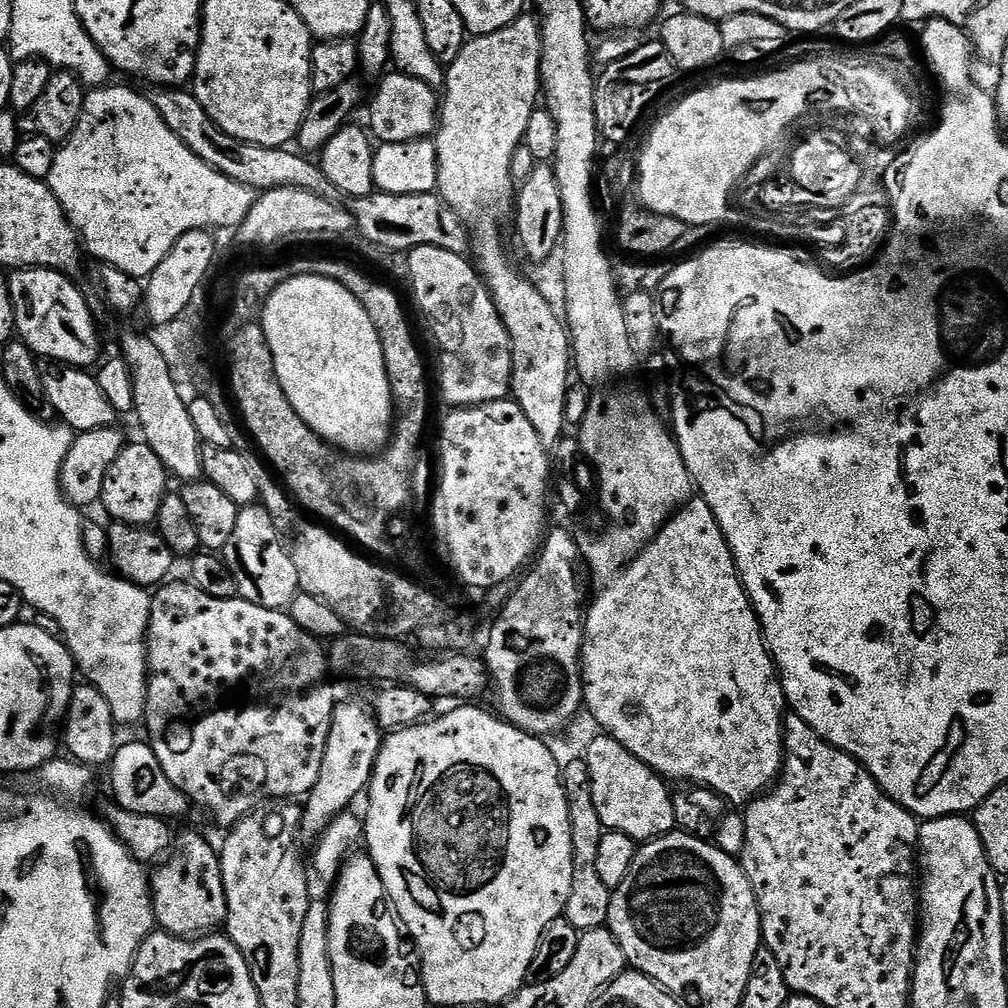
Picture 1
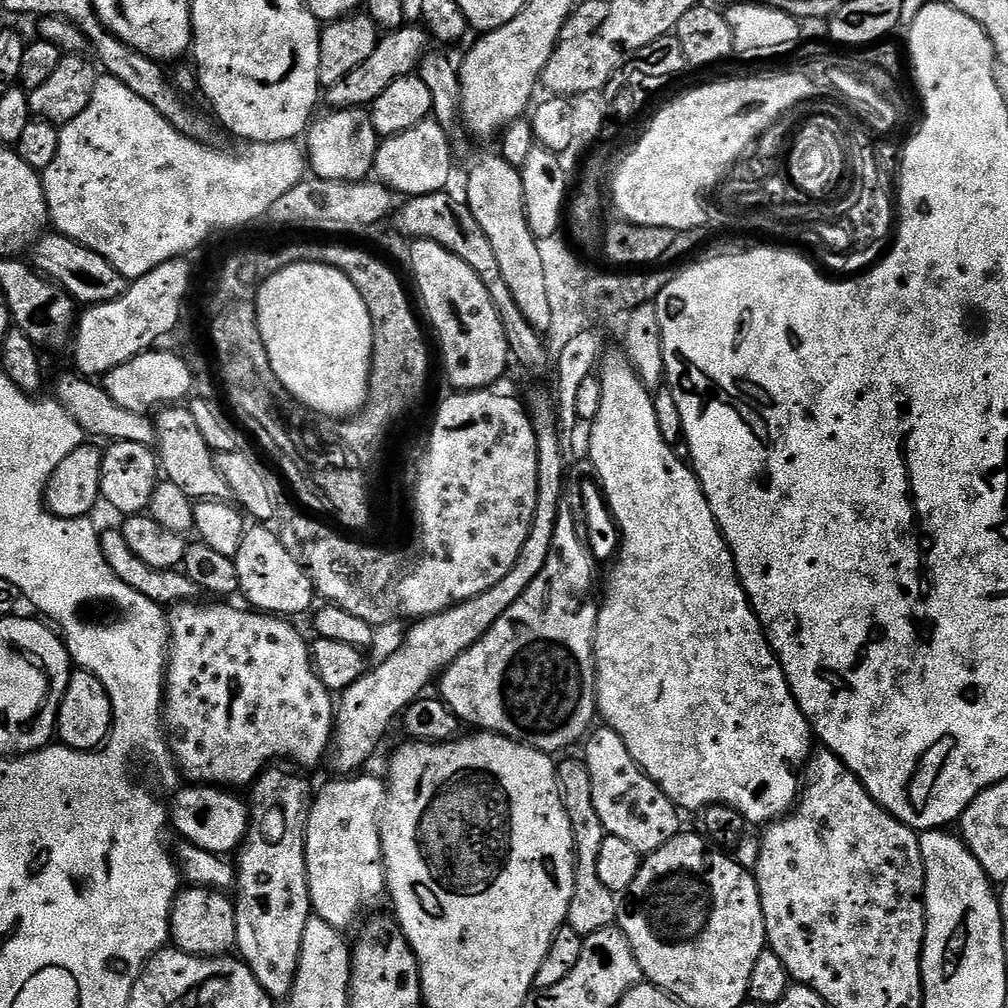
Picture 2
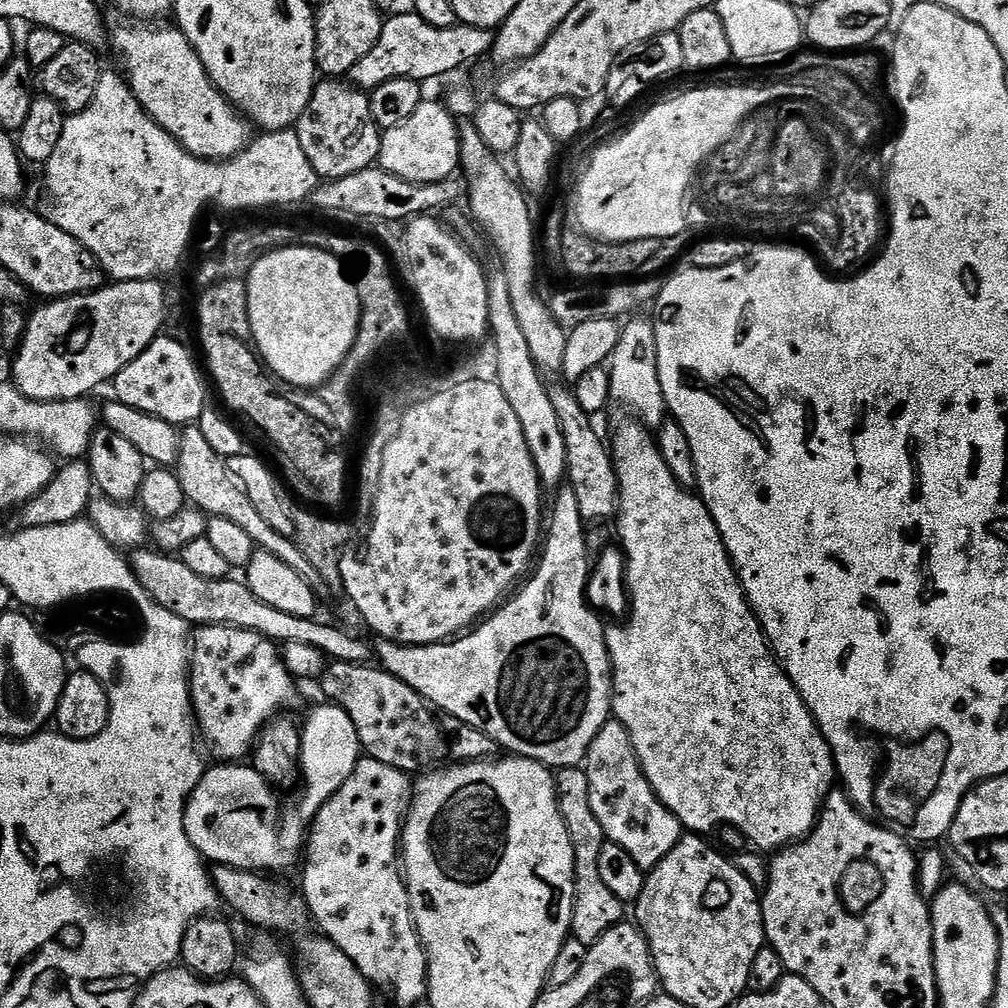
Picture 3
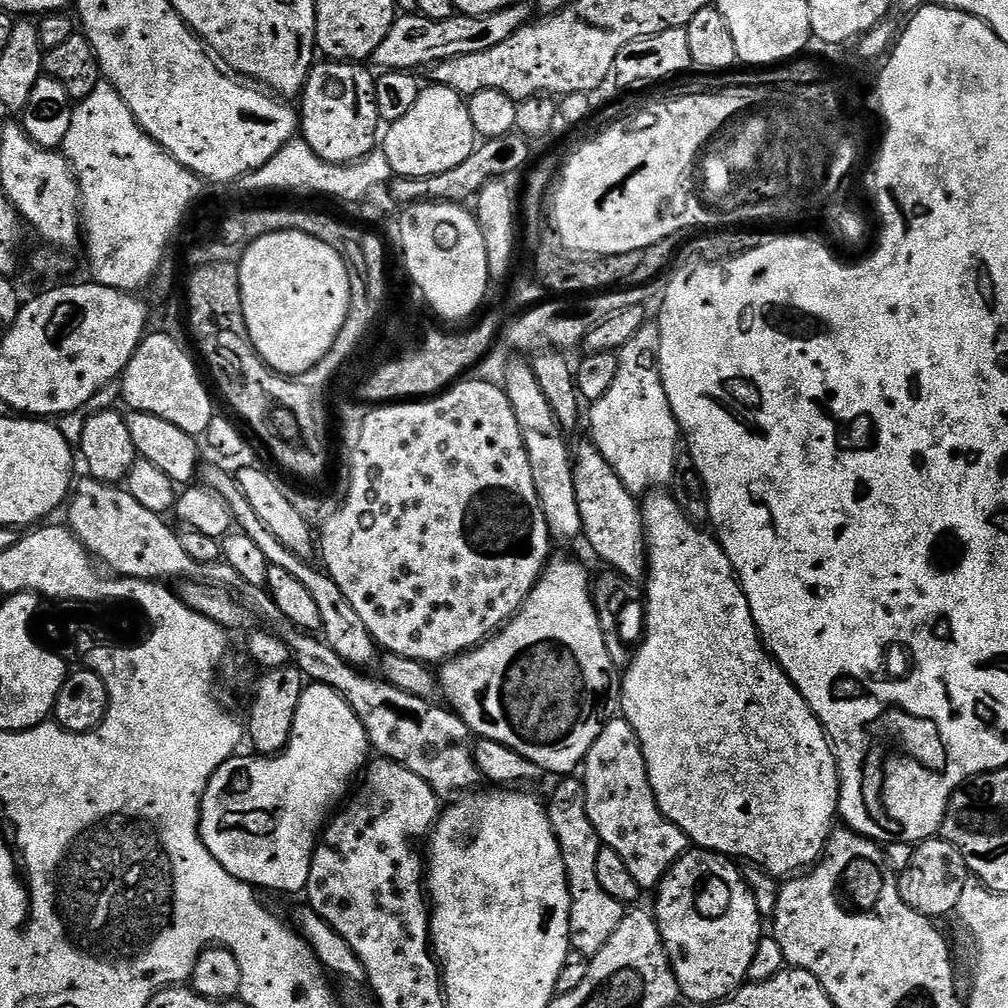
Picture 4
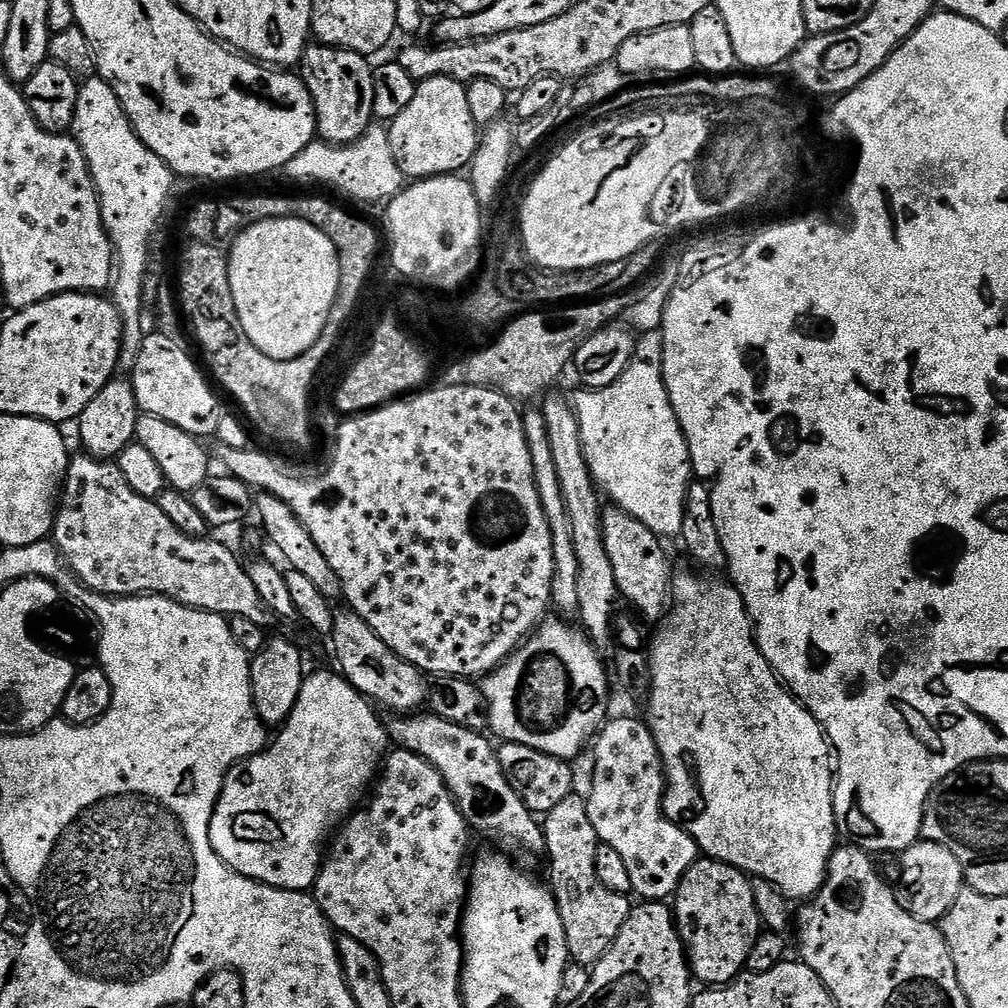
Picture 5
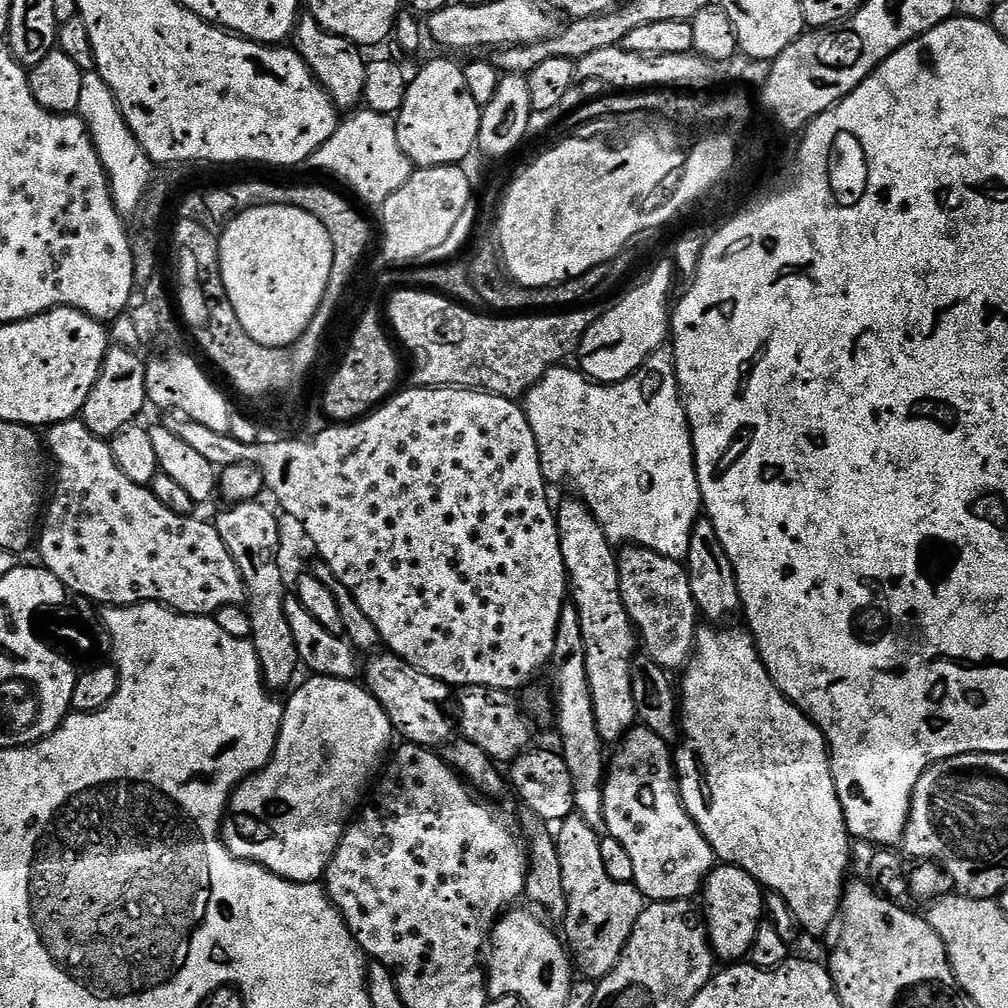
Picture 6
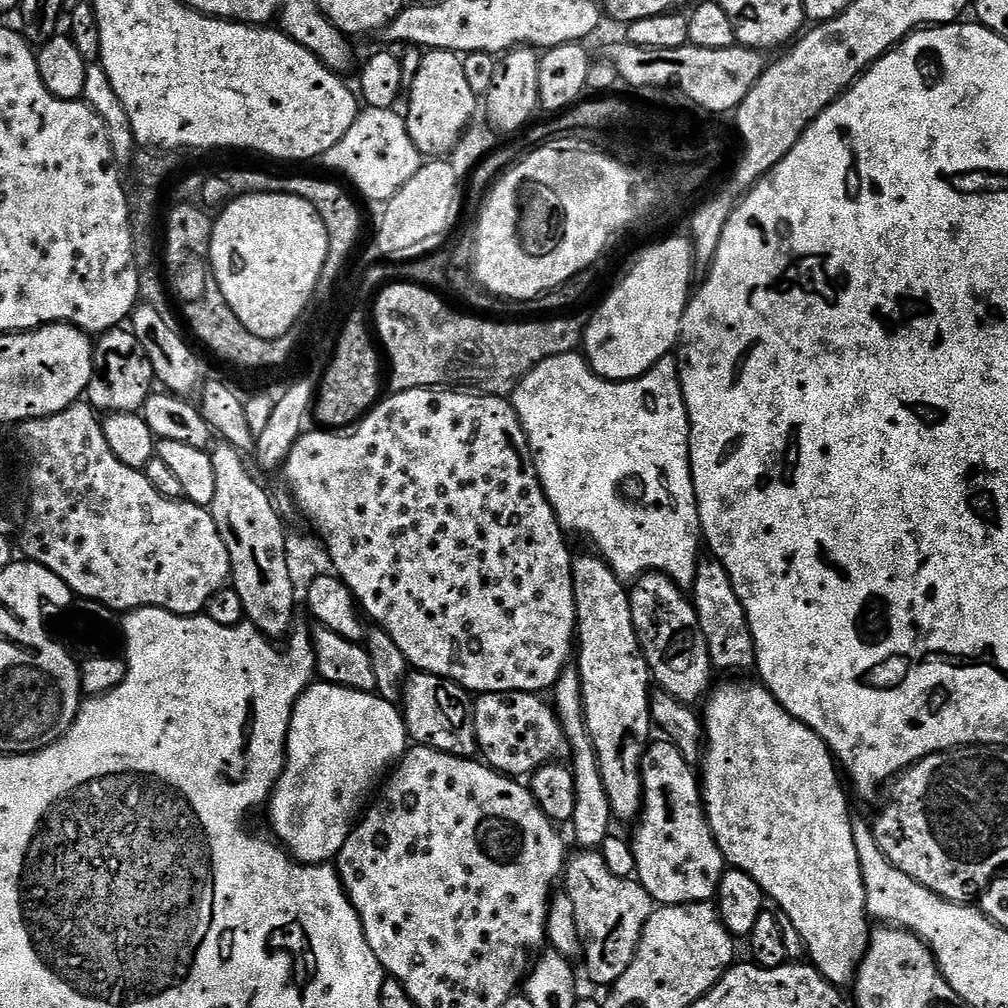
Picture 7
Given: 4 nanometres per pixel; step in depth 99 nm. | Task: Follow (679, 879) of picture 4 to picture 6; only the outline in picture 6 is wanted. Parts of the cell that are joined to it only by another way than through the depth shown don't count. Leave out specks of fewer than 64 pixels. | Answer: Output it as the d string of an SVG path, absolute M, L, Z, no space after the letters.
M721 863L713 868L702 889L702 915L708 929L708 943L720 962L740 962L752 949L754 934L765 919L765 889L746 870Z

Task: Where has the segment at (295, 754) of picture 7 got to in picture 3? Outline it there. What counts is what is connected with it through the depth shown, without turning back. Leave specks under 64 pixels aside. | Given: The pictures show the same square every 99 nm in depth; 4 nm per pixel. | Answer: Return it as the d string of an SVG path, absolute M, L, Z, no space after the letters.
M321 702L316 709L308 716L308 725L303 725L300 733L300 775L302 777L302 787L299 789L300 797L293 802L292 806L285 810L284 820L280 817L280 800L277 789L269 784L266 778L262 778L262 774L258 774L258 770L249 766L244 762L220 762L215 766L209 767L203 778L198 782L198 786L190 794L187 804L184 805L184 821L186 822L186 834L190 838L190 842L200 851L205 861L211 862L213 865L225 864L231 868L246 868L261 874L274 874L272 872L284 872L287 868L292 868L301 863L302 853L306 848L308 838L308 829L312 827L312 819L318 814L318 810L322 810L322 806L326 806L326 802L335 792L342 786L342 782L346 782L346 778L350 778L350 774L354 774L354 766L362 758L362 749L360 747L358 730L355 729L354 722L348 717L347 711L338 705L329 702Z

